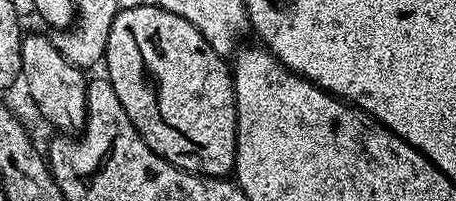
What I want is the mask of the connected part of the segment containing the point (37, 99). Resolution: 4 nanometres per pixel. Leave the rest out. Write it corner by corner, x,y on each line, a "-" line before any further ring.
48,35
21,37
21,80
29,91
35,107
41,111
41,116
57,128
61,134
77,134
85,127
87,118
87,76
80,68
76,68
53,43

